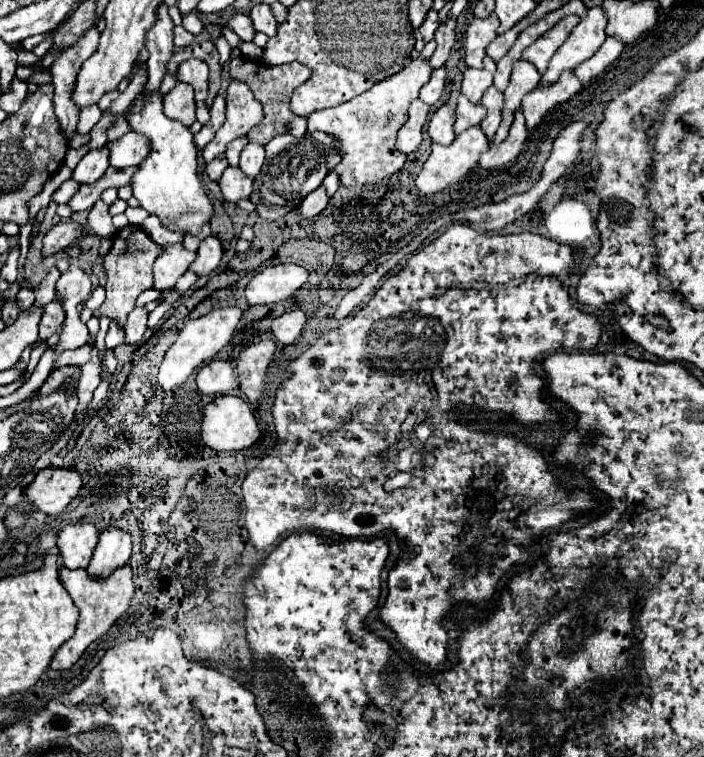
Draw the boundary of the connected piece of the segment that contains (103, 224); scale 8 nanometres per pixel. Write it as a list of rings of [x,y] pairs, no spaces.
[[[96,201],[88,215],[88,227],[96,231],[100,237],[112,237],[114,235],[114,225],[112,217],[108,213],[108,205],[104,201]]]

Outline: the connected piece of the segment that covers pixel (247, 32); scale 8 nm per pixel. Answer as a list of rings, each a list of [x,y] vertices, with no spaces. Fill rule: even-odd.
[[[244,13],[232,15],[232,17],[226,21],[226,27],[232,29],[232,31],[240,37],[240,41],[252,41],[252,37],[254,37],[254,27],[252,27],[252,23],[250,23],[250,17],[244,15]]]

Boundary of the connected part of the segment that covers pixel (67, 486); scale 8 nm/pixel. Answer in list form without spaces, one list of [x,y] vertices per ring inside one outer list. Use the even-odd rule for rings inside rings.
[[[40,469],[22,493],[34,511],[58,515],[78,495],[80,487],[82,477],[74,469]]]

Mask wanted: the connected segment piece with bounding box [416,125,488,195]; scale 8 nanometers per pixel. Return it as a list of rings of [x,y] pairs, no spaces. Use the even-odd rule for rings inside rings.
[[[474,125],[474,129],[466,129],[460,135],[456,135],[456,139],[450,145],[432,143],[432,153],[416,179],[416,187],[420,189],[422,195],[434,195],[434,193],[442,191],[444,187],[458,183],[478,163],[480,153],[486,149],[488,149],[488,137],[482,133],[482,129],[478,125]]]

